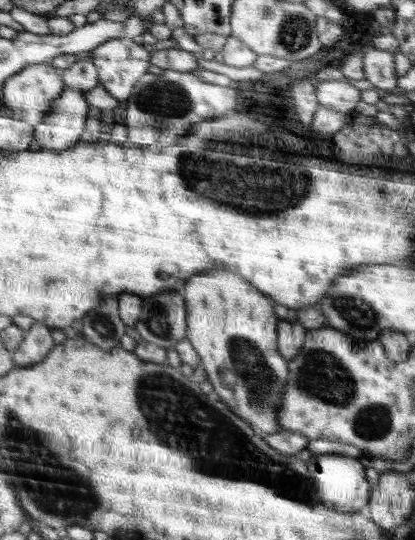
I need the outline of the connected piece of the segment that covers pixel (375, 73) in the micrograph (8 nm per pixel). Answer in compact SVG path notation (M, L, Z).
M372 50L364 56L365 79L383 94L397 92L394 56L388 50Z

